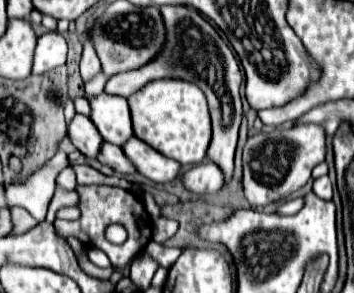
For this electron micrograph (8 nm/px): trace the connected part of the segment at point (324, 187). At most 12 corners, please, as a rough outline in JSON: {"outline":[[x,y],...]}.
{"outline":[[328,175],[314,181],[314,193],[320,199],[332,199]]}

